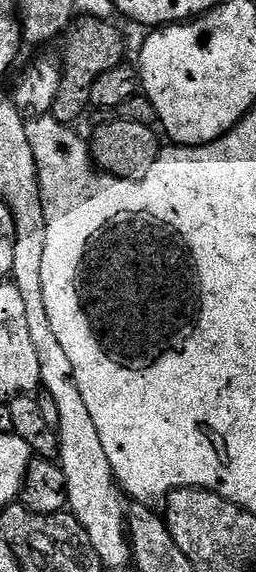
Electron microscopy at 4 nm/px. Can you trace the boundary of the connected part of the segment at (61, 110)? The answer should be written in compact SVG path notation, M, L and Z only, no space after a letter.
M81 16L67 30L64 41L64 57L62 56L62 83L60 94L54 103L51 116L65 123L76 123L90 105L90 91L92 84L106 71L125 64L124 37L112 26L111 20L102 17Z

